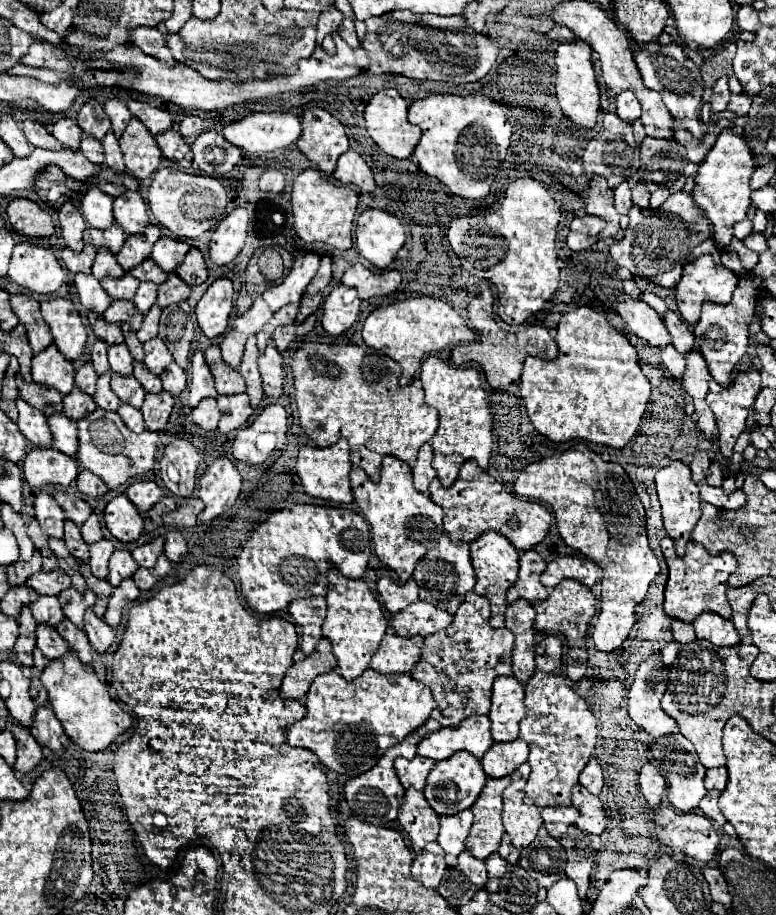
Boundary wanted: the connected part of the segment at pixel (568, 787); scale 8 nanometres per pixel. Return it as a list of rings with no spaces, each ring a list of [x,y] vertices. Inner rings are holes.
[[[546,636],[536,646],[536,672],[526,684],[524,704],[528,712],[520,722],[520,738],[530,746],[528,764],[532,768],[524,802],[530,806],[554,806],[542,810],[542,820],[552,838],[562,838],[568,826],[580,816],[578,810],[570,806],[570,792],[594,754],[598,734],[596,714],[590,710],[590,704],[580,698],[562,676],[562,642],[558,636]]]

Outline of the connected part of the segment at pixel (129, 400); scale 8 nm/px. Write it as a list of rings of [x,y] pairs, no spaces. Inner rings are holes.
[[[112,372],[110,378],[112,378],[110,388],[114,390],[114,394],[122,402],[126,402],[126,404],[130,404],[134,408],[142,408],[146,392],[144,392],[144,388],[138,384],[138,380],[134,376],[120,376],[120,374]]]

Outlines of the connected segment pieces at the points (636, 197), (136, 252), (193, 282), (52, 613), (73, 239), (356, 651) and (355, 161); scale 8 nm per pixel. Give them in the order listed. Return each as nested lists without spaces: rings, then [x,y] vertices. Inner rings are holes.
[[[636,184],[636,186],[632,188],[632,202],[634,202],[636,206],[640,206],[640,208],[648,208],[648,200],[650,200],[648,188]]]
[[[154,224],[146,226],[142,236],[128,236],[126,242],[124,242],[124,248],[116,256],[116,260],[124,268],[124,272],[132,270],[132,266],[138,266],[146,258],[150,258],[152,246],[158,238],[160,238],[160,228],[154,226]]]
[[[192,248],[190,254],[184,258],[184,262],[176,268],[176,274],[188,286],[198,286],[198,284],[206,282],[208,270],[206,270],[206,262],[204,262],[202,252],[196,250],[196,248]]]
[[[40,596],[38,602],[30,604],[30,610],[32,610],[38,624],[46,624],[46,626],[56,628],[64,620],[64,612],[60,610],[56,596]]]
[[[66,200],[58,210],[58,220],[60,220],[60,232],[66,246],[74,252],[80,252],[84,248],[82,232],[88,228],[80,210],[70,200]]]
[[[332,568],[328,572],[326,602],[328,602],[328,612],[322,624],[322,636],[332,642],[332,650],[338,660],[336,672],[346,682],[352,682],[370,666],[370,658],[376,654],[388,630],[388,620],[384,616],[378,598],[370,592],[368,584],[364,580],[352,580],[342,576],[338,568]]]
[[[348,150],[338,158],[334,178],[340,180],[342,184],[356,184],[356,186],[360,186],[362,192],[372,192],[376,188],[372,170],[366,166],[366,162],[360,158],[360,154],[356,154],[354,150]]]

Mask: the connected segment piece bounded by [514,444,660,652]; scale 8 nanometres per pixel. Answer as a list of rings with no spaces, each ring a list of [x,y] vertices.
[[[582,444],[582,446],[572,448],[572,450],[562,452],[558,456],[550,456],[550,458],[536,462],[536,464],[526,466],[514,482],[514,492],[518,496],[536,498],[536,500],[552,506],[556,522],[558,522],[558,532],[560,532],[562,540],[566,542],[566,546],[578,550],[588,560],[594,560],[604,570],[602,594],[600,594],[602,610],[600,610],[598,620],[594,624],[592,640],[594,640],[596,648],[602,652],[618,650],[622,646],[622,640],[628,638],[628,634],[634,626],[634,606],[644,600],[652,580],[660,572],[660,564],[658,564],[658,560],[652,554],[650,544],[648,544],[646,514],[644,514],[642,502],[640,502],[628,474],[624,472],[624,468],[620,464],[604,462],[596,452],[592,452],[590,448],[586,448]]]

